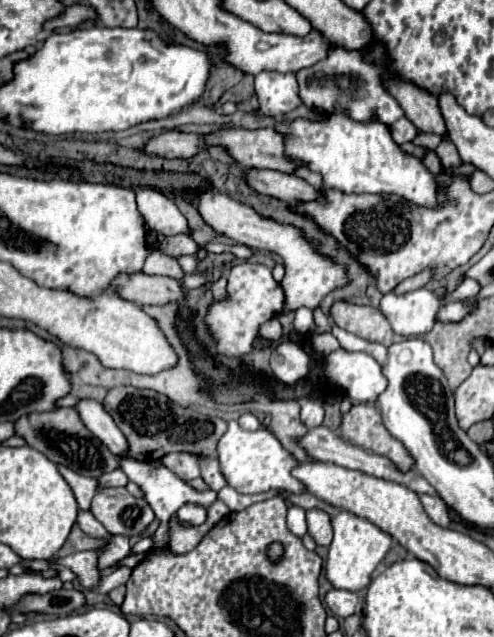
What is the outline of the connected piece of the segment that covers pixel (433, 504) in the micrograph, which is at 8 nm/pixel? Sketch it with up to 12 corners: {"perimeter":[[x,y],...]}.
{"perimeter":[[420,496],[430,520],[450,526],[450,508],[438,496]]}

